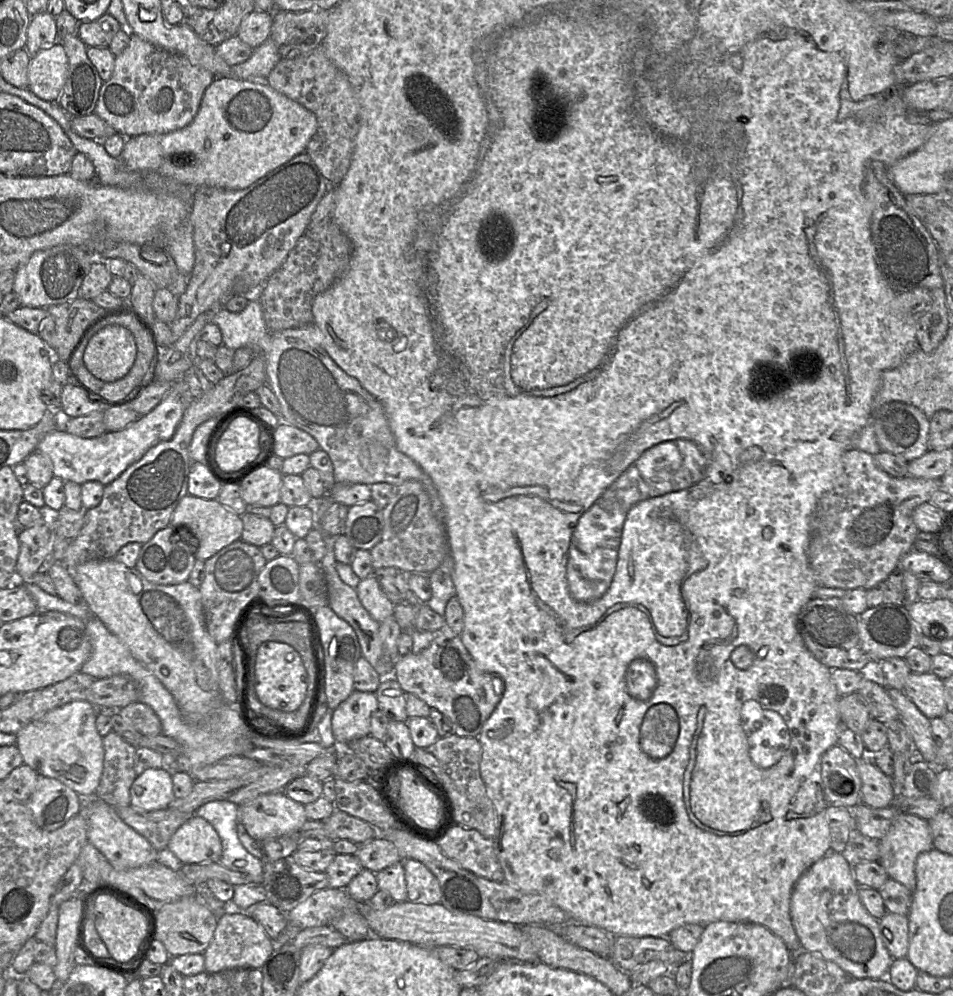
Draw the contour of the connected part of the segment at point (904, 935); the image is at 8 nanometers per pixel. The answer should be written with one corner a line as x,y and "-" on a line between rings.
886,912
879,920
882,941
893,959
904,958
909,950
909,921
907,915

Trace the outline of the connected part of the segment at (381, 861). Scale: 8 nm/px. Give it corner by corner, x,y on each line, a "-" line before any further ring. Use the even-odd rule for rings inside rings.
375,837
358,844
355,856
359,859
363,868
374,873
402,861
394,844
383,837

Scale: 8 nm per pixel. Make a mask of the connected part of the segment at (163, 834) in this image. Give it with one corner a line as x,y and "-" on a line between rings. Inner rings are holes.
131,805
114,808
118,816
157,851
166,849
174,832
193,815
181,812
171,805
167,809
151,812
136,809

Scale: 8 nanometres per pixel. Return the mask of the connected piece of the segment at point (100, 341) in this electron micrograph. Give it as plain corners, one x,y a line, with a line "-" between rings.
107,325
90,338
83,361
97,379
114,382
129,372
136,354
132,332
120,325

